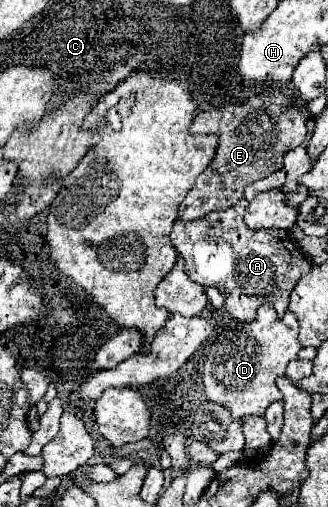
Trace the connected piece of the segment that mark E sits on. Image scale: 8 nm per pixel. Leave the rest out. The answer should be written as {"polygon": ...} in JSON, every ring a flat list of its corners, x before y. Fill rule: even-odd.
{"polygon":[[255,84,253,106,227,106,223,110,207,110,198,114,189,132,193,136,212,135,219,138,213,162,199,174,195,186,189,190,179,206,179,220,197,220,209,212,231,208,243,198,243,188,283,168,283,154,301,146,307,138,305,104,293,96,289,84]]}

